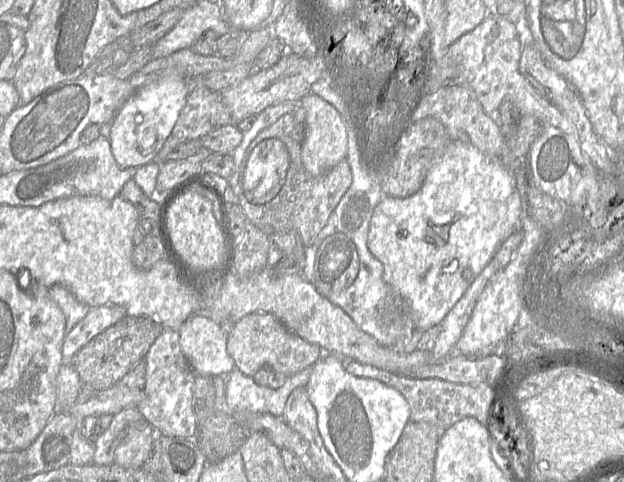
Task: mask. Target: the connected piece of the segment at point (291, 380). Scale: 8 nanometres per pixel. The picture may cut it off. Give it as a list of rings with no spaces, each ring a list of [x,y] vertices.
[[[312,366],[289,375],[284,384],[272,389],[258,385],[253,377],[247,376],[234,368],[227,375],[225,383],[225,402],[232,414],[269,413],[282,417],[286,401],[297,387],[305,387],[312,372]]]

